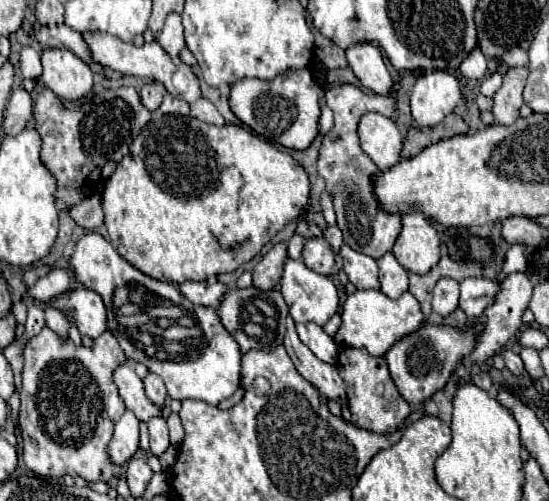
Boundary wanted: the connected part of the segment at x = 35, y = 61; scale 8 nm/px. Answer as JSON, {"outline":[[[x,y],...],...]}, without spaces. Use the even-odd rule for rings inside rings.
{"outline":[[[26,46],[20,54],[20,70],[24,78],[40,78],[42,64],[40,64],[40,52]]]}

